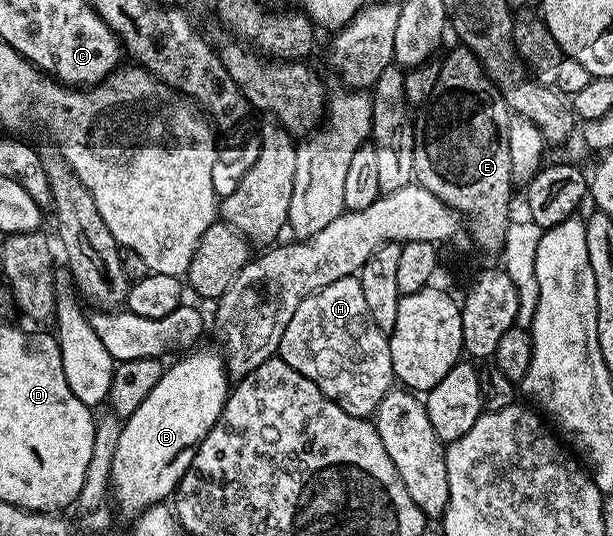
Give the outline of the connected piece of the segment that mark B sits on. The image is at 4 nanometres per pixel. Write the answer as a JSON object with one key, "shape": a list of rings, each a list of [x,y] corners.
{"shape":[[[189,351],[177,359],[177,364],[169,363],[146,402],[123,421],[118,450],[114,450],[110,492],[129,518],[137,517],[152,504],[167,501],[175,493],[196,447],[218,422],[228,400],[230,377],[223,355],[219,351],[200,351]]]}

